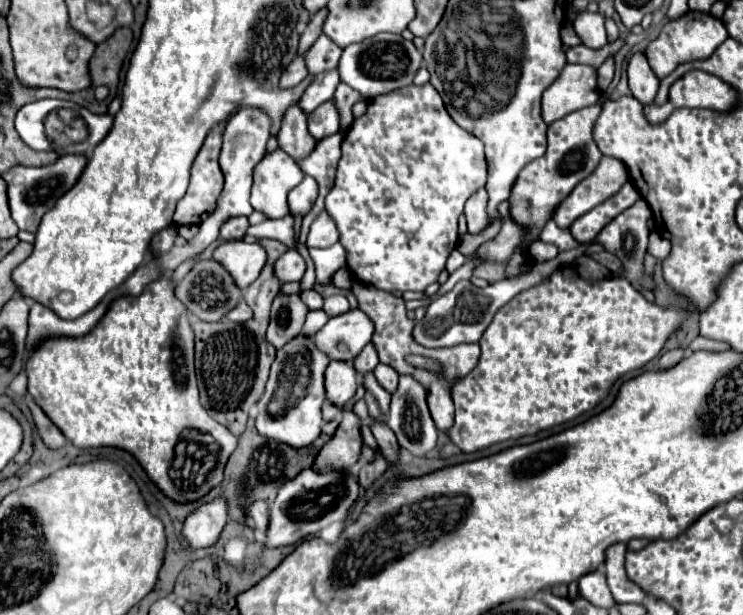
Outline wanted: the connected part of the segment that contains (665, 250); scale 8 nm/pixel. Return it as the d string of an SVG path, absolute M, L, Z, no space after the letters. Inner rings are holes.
M652 231L649 235L649 244L647 252L650 255L654 255L656 259L666 259L668 253L671 251L671 243L668 239L665 239L657 231Z

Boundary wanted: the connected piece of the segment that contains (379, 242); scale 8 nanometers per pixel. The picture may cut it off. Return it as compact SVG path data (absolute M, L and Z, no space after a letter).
M426 83L422 87L410 85L410 87L404 87L402 91L392 91L392 93L386 93L382 97L378 97L378 99L372 99L368 103L366 115L354 119L354 123L352 123L352 127L346 133L344 143L342 143L342 159L338 163L334 187L326 195L326 211L332 215L332 219L338 225L340 243L342 243L342 247L348 253L348 269L358 277L360 283L374 285L374 287L384 289L384 291L402 291L402 293L404 291L424 291L430 283L434 283L438 279L440 271L444 269L444 263L446 263L448 255L452 253L452 249L456 249L456 243L458 243L458 217L464 211L466 199L474 191L482 189L484 185L486 185L484 143L478 137L474 137L472 133L468 133L462 127L458 127L450 119L450 115L446 111L438 91L434 91L434 87L430 83Z

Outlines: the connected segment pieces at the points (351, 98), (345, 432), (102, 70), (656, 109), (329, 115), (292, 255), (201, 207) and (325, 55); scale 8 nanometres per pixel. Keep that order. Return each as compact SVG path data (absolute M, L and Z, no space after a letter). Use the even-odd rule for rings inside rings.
M340 83L338 85L338 89L336 89L336 93L334 93L334 101L336 101L336 105L340 107L340 115L342 115L342 127L346 127L346 125L350 125L352 123L352 105L356 103L356 101L360 101L362 97L356 93L356 91L352 91L352 87L346 87L344 83Z
M352 411L342 413L342 423L336 429L334 437L324 445L314 461L314 469L322 471L326 467L348 469L352 467L362 451L362 435L360 435L360 419Z
M118 27L112 37L108 37L104 43L96 45L94 57L90 59L90 75L92 75L92 87L106 85L110 91L118 89L120 81L120 69L126 59L126 53L132 45L132 29L130 27Z
M656 103L644 105L644 117L646 117L650 123L658 125L658 123L662 123L662 121L668 119L668 111L660 111L660 109L662 109L662 107L656 105Z
M334 101L322 103L318 109L314 109L308 117L308 129L314 135L314 139L322 139L326 135L338 133L340 129L340 115L334 105Z
M294 249L286 251L276 263L274 263L274 277L282 283L292 283L292 281L300 281L302 275L306 271L306 263L302 259L302 255Z
M210 131L194 165L186 195L178 201L174 225L198 225L216 207L216 199L224 187L224 175L218 165L222 135Z
M320 35L306 53L306 65L312 75L318 75L322 71L332 71L338 67L340 55L342 47L338 47L328 35Z

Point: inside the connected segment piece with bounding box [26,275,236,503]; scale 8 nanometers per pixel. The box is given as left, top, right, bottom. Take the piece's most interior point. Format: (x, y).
(130, 383)

